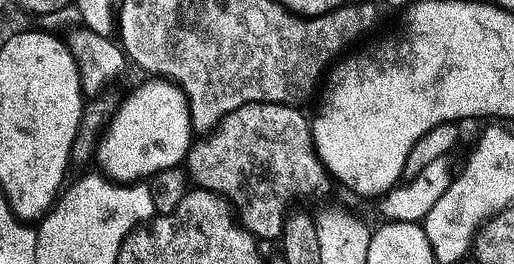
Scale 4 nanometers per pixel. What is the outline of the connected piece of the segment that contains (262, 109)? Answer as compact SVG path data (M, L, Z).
M247 104L242 110L234 110L214 131L197 139L189 150L186 161L189 181L196 188L204 188L227 200L244 228L261 242L281 239L291 200L308 200L330 183L328 170L316 152L312 120L300 111L291 104Z

